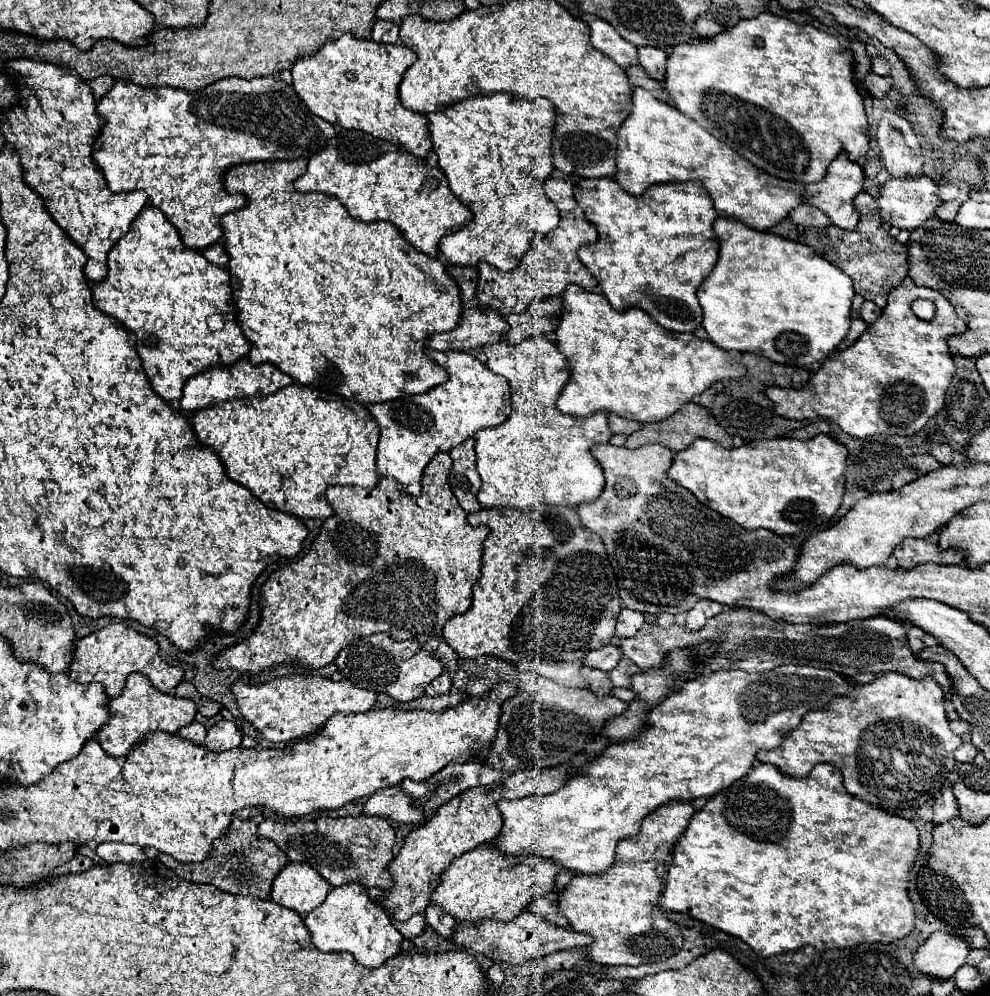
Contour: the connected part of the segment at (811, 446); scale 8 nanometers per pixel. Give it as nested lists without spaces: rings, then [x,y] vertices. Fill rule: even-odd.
[[[817,435],[809,441],[799,439],[765,439],[755,443],[745,443],[735,449],[725,449],[709,439],[695,439],[687,449],[673,455],[673,463],[667,469],[669,479],[681,483],[689,489],[703,505],[709,509],[737,521],[745,529],[769,529],[777,535],[799,535],[805,529],[813,529],[823,521],[831,519],[843,497],[845,483],[845,461],[847,449],[829,435]]]

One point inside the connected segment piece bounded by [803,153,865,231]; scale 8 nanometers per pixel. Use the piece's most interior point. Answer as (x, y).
(834, 195)

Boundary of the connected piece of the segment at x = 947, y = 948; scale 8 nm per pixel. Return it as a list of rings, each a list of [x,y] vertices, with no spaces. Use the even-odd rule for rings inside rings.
[[[937,931],[913,953],[913,963],[931,979],[951,979],[965,963],[967,953],[969,947],[965,939]]]

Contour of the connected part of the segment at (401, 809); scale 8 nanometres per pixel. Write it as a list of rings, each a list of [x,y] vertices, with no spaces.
[[[387,787],[375,791],[363,805],[363,813],[367,815],[385,815],[397,823],[423,823],[425,815],[417,811],[411,799],[399,787]]]

